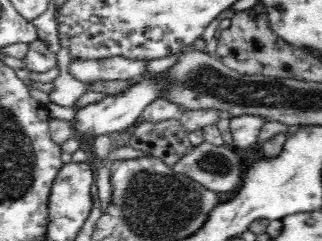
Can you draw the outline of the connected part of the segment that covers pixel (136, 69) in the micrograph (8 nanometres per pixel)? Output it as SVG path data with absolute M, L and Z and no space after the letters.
M124 57L105 60L74 60L69 65L69 71L82 82L84 91L88 92L109 81L143 76L146 64L146 60L130 60Z

